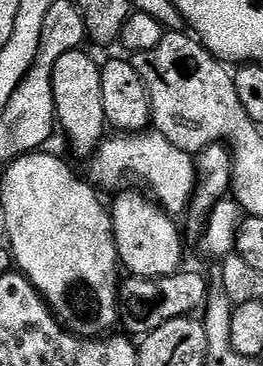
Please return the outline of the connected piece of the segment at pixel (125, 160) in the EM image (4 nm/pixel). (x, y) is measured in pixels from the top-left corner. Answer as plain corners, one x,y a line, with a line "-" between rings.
146,129
140,133
117,133
106,138
98,147
93,163
92,182
98,188
117,187
128,179
138,179
149,186
148,194
160,203
170,215
180,216
189,205
193,187
197,183
197,168
192,154
167,141
156,129

